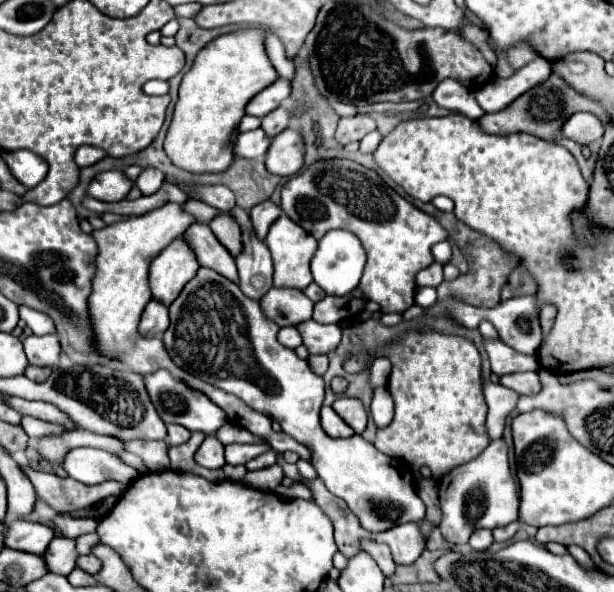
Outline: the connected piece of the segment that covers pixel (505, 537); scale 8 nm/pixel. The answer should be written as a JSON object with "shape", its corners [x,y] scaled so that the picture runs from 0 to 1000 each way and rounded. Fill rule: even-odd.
{"shape":[[[837,880],[837,883],[824,887],[824,890],[811,890],[811,894],[805,894],[805,910],[808,914],[831,914],[844,894],[847,894],[844,880]]]}

